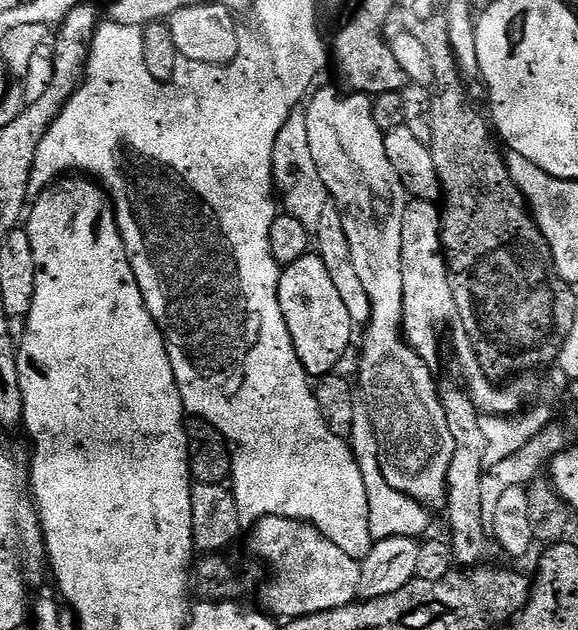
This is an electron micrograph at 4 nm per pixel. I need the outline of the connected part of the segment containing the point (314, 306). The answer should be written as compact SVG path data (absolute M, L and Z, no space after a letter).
M307 254L281 269L278 277L278 301L280 314L288 326L296 358L311 378L329 376L350 348L350 335L356 332L350 315L344 310L321 256Z

